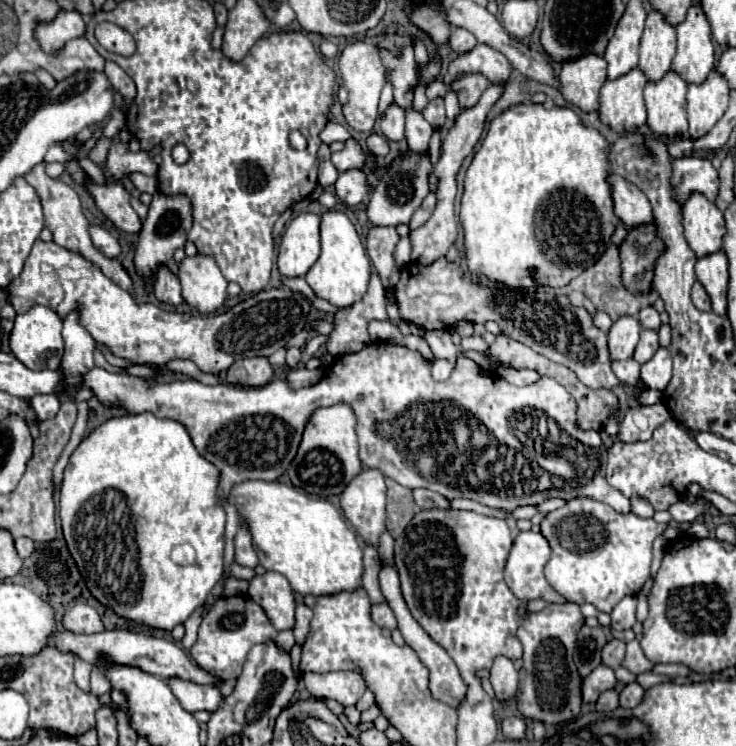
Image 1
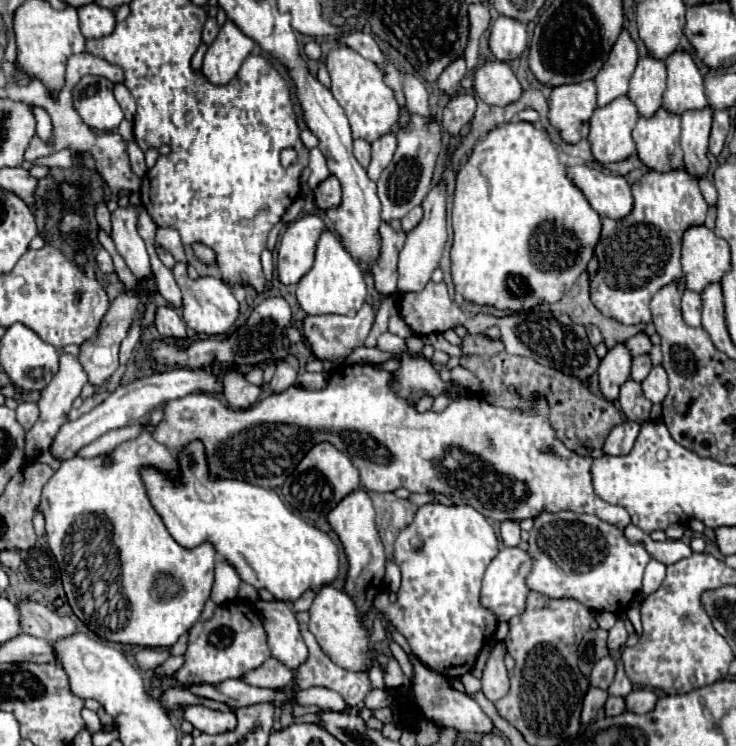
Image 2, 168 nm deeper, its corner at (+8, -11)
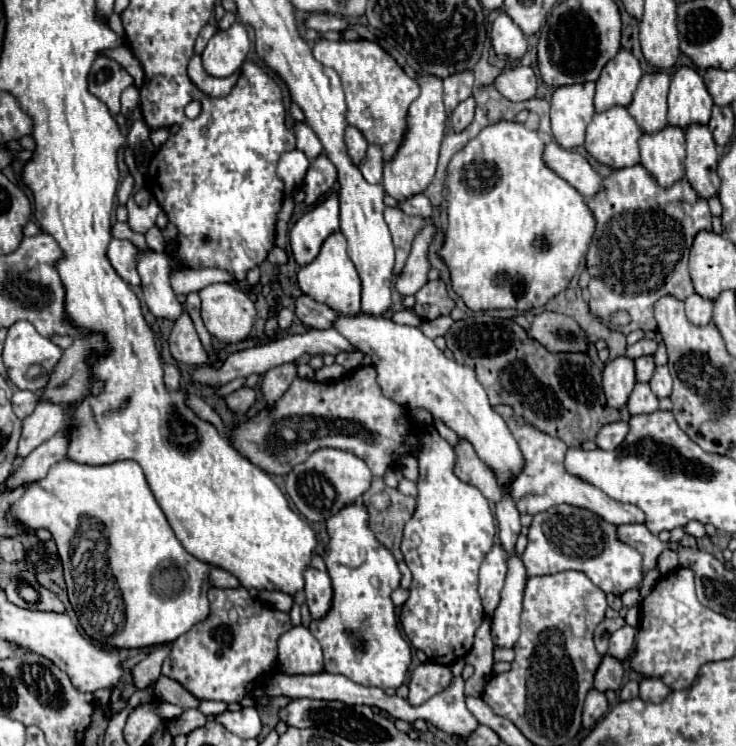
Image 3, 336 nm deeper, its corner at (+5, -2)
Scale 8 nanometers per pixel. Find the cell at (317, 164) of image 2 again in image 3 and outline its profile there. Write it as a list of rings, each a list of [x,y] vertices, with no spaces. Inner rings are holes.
[[[297,123],[295,125],[295,135],[297,135],[297,149],[303,151],[307,155],[307,159],[317,159],[323,153],[321,141],[317,139],[317,135],[313,133],[313,129],[305,123]]]

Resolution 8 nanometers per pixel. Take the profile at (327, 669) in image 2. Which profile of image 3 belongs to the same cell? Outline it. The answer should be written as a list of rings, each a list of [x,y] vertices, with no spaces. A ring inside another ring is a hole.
[[[349,503],[327,519],[329,553],[327,573],[333,581],[333,605],[327,617],[311,621],[309,631],[321,643],[327,673],[341,673],[365,687],[397,689],[407,679],[411,651],[401,637],[395,619],[391,591],[399,587],[401,571],[393,553],[381,545],[369,527],[369,511],[363,503]]]

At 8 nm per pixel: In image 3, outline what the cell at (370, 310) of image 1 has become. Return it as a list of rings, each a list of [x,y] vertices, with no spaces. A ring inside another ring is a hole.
[[[307,295],[297,297],[295,305],[297,305],[295,313],[301,319],[301,323],[305,323],[311,329],[331,329],[335,325],[335,321],[341,317],[339,311],[335,311],[323,303],[317,303],[315,299],[311,299]]]

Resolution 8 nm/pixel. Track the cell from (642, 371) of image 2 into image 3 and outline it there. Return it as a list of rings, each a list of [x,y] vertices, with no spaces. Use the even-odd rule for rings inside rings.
[[[645,355],[645,357],[637,357],[635,359],[635,371],[637,371],[637,381],[643,381],[647,383],[655,371],[655,363],[653,363],[653,357],[651,355]]]

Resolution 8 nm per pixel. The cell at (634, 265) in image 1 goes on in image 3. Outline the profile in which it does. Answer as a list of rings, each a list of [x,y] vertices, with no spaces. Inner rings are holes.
[[[643,165],[613,171],[605,179],[605,187],[609,187],[609,191],[601,191],[601,195],[589,199],[597,221],[587,253],[591,273],[589,307],[595,315],[601,315],[607,327],[613,325],[613,313],[627,311],[631,323],[623,327],[613,325],[625,335],[635,329],[651,331],[657,327],[653,303],[661,295],[675,295],[683,301],[693,293],[687,257],[695,235],[703,229],[711,231],[711,211],[707,199],[701,197],[685,177],[671,187],[661,187]]]

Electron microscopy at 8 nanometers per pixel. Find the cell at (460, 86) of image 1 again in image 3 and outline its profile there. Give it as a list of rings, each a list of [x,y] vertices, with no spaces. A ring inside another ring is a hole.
[[[469,97],[465,101],[461,101],[453,113],[451,113],[451,125],[455,131],[463,131],[471,121],[473,121],[473,115],[475,115],[475,99]]]

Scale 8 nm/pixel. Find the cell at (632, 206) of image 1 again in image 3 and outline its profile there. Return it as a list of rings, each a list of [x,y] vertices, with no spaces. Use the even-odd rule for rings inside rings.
[[[551,141],[545,145],[543,159],[559,177],[571,183],[585,197],[593,197],[595,193],[601,193],[605,189],[603,177],[575,149],[563,149],[561,145]]]

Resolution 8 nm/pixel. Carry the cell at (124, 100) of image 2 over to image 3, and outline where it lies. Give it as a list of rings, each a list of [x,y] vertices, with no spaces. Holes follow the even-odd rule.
[[[131,85],[121,95],[121,115],[129,117],[137,109],[137,105],[139,105],[139,91],[135,85]]]

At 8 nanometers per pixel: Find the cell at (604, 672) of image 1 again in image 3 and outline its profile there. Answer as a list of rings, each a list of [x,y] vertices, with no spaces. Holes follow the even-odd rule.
[[[591,689],[583,707],[583,725],[593,727],[607,713],[607,709],[609,709],[609,703],[607,703],[605,693]]]

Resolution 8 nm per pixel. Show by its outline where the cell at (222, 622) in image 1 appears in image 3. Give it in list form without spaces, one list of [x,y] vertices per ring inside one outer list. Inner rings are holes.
[[[245,587],[239,589],[209,589],[211,613],[205,621],[193,625],[185,635],[181,635],[173,643],[171,655],[163,663],[163,675],[179,681],[187,691],[191,691],[197,699],[213,699],[235,703],[245,697],[245,685],[271,673],[277,665],[277,639],[281,633],[289,631],[291,619],[289,613],[281,613],[265,607],[259,599],[253,599]]]

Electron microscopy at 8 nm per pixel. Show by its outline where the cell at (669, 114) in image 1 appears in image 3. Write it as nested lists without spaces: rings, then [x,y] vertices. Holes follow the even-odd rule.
[[[667,125],[639,139],[641,165],[663,185],[669,187],[685,175],[685,135],[681,127]]]

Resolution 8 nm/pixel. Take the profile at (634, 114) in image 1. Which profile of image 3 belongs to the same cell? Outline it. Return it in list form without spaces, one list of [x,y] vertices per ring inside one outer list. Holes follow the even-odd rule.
[[[615,105],[603,113],[597,113],[587,127],[587,139],[585,139],[585,149],[595,157],[599,163],[609,165],[611,169],[621,169],[621,167],[631,167],[633,163],[639,163],[639,147],[637,139],[641,137],[641,127],[639,123],[629,115],[627,107]]]

